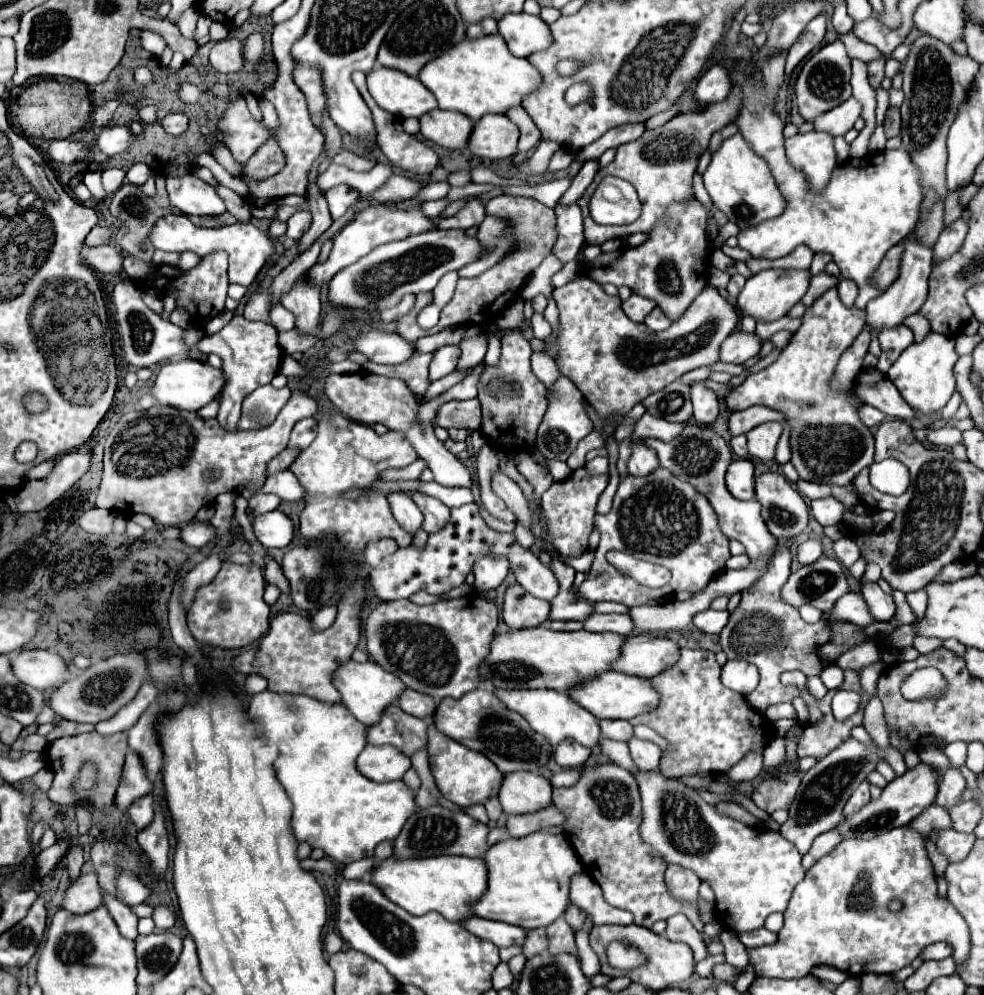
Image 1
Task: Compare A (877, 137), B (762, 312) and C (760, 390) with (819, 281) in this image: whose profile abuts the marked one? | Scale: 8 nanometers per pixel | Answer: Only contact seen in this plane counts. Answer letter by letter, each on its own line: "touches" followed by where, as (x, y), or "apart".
A: apart
B: touches (807, 288)
C: touches (821, 295)

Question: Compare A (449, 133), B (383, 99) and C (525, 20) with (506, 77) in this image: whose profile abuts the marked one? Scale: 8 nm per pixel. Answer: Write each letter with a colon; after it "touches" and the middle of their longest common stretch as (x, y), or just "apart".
A: touches (459, 112)
B: touches (429, 90)
C: touches (508, 48)

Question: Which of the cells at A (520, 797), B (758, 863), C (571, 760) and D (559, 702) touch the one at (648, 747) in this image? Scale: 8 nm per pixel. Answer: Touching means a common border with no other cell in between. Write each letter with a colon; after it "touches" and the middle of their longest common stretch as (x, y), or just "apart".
A: apart
B: touches (647, 769)
C: apart
D: apart

